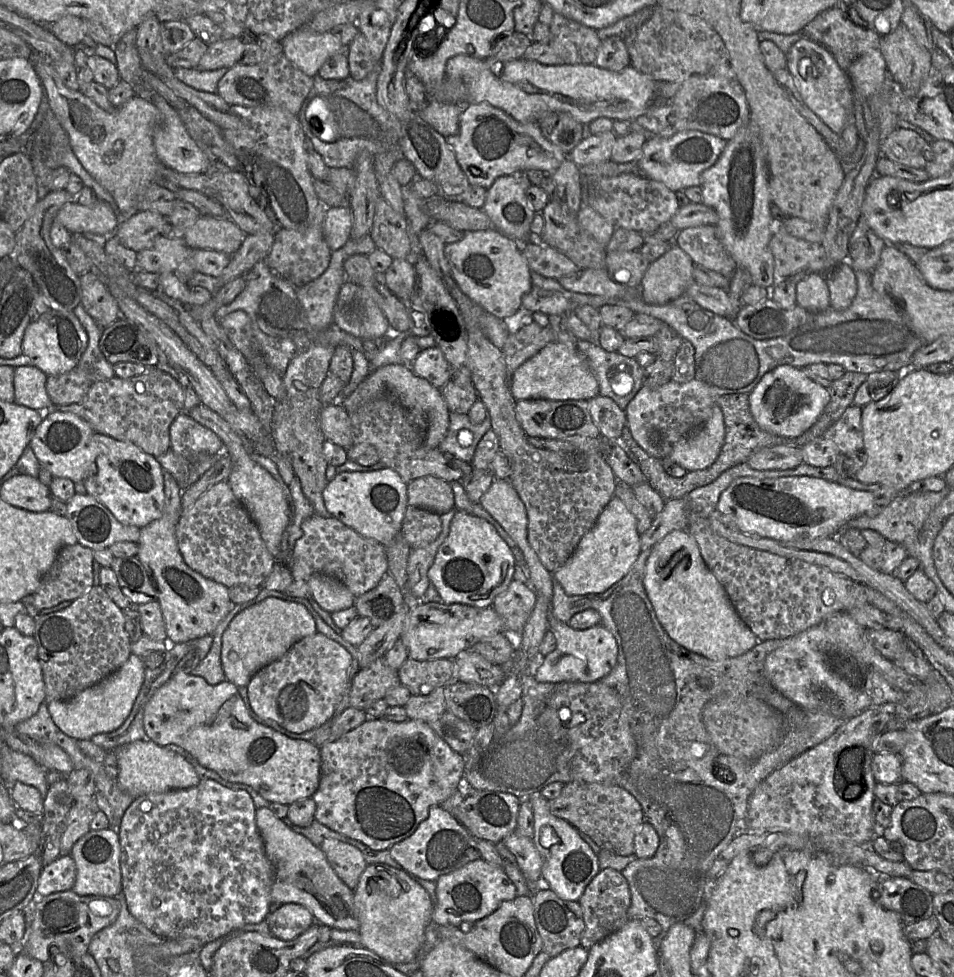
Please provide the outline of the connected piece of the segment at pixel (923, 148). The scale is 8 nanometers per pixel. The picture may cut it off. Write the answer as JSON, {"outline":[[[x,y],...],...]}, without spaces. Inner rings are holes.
{"outline":[[[896,128],[881,142],[881,155],[889,160],[917,169],[923,169],[927,162],[933,160],[933,152],[916,132]]]}

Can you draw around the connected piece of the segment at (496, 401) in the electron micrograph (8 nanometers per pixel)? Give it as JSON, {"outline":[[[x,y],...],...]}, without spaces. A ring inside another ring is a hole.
{"outline":[[[457,284],[449,292],[463,317],[467,331],[467,367],[479,399],[485,404],[496,433],[500,450],[511,461],[508,481],[511,483],[527,515],[527,540],[545,569],[551,573],[561,567],[573,554],[580,539],[596,523],[598,516],[614,496],[618,482],[601,452],[550,451],[533,446],[520,427],[515,414],[516,399],[509,389],[502,350],[486,337],[471,308],[480,306]]]}

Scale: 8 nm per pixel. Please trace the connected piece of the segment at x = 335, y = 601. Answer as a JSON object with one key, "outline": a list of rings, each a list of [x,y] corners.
{"outline":[[[314,573],[306,581],[315,602],[329,613],[347,609],[354,605],[354,595],[339,580]]]}

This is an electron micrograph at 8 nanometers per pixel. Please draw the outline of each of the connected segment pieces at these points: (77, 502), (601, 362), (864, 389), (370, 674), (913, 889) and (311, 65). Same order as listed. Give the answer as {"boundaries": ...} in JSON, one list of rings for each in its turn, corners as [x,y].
{"boundaries":[[[[77,494],[66,502],[66,518],[70,521],[78,543],[93,551],[109,548],[117,542],[137,543],[140,528],[121,523],[89,494]]],[[[577,340],[576,344],[598,382],[599,394],[614,400],[621,409],[626,409],[643,386],[644,368],[635,358],[608,352],[592,341]]],[[[894,371],[871,373],[857,389],[853,405],[863,408],[871,402],[886,397],[896,386],[901,374]]],[[[384,657],[378,658],[354,676],[349,706],[365,710],[374,701],[384,699],[386,693],[399,684],[398,670],[391,668]]],[[[880,877],[873,891],[874,900],[883,908],[899,914],[904,925],[930,918],[934,914],[933,896],[928,890],[914,883],[909,878]]],[[[300,28],[282,41],[283,54],[306,75],[314,77],[324,62],[338,52],[347,52],[338,37],[331,31],[319,33]]]]}

